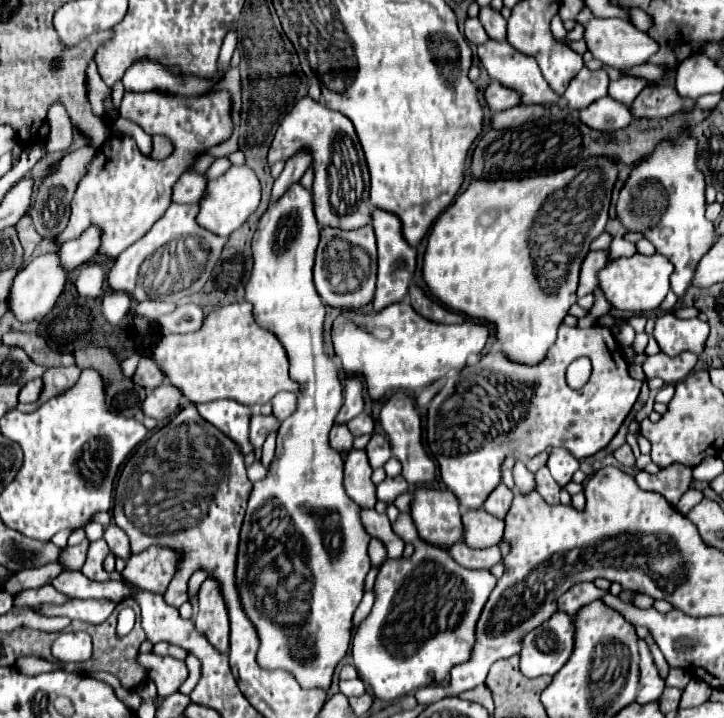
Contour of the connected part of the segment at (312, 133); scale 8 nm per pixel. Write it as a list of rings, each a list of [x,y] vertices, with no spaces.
[[[304,97],[304,99],[300,99],[294,107],[292,107],[292,111],[288,111],[286,115],[284,115],[284,119],[280,121],[280,127],[278,127],[278,131],[276,131],[276,137],[274,137],[274,141],[272,141],[272,147],[270,147],[270,165],[272,163],[276,163],[278,159],[284,159],[286,161],[286,157],[292,157],[292,153],[296,153],[298,149],[310,149],[312,151],[312,157],[314,157],[314,171],[316,171],[316,177],[314,177],[314,187],[312,187],[312,193],[314,193],[314,213],[316,213],[316,219],[318,219],[318,225],[320,225],[320,229],[324,229],[324,227],[338,227],[338,229],[358,229],[358,227],[364,227],[364,225],[368,225],[368,223],[372,223],[372,211],[370,211],[370,203],[368,203],[368,197],[364,195],[364,199],[360,201],[360,205],[358,205],[358,209],[350,215],[350,217],[340,217],[340,215],[336,215],[334,211],[332,211],[332,207],[330,207],[330,201],[328,201],[328,197],[330,197],[330,181],[328,181],[328,185],[326,185],[326,171],[328,171],[328,167],[330,167],[330,163],[332,163],[332,153],[334,153],[334,141],[336,141],[336,137],[338,135],[348,135],[350,139],[352,139],[352,143],[356,145],[356,149],[358,149],[358,153],[360,153],[360,145],[358,145],[358,137],[356,137],[356,131],[354,131],[354,125],[352,125],[352,121],[348,119],[348,117],[344,117],[342,113],[338,113],[338,111],[330,111],[328,107],[324,107],[324,105],[320,105],[318,101],[314,101],[314,99],[310,99],[310,97]]]

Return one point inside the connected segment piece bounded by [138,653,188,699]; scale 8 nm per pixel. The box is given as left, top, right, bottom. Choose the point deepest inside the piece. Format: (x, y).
(168, 674)

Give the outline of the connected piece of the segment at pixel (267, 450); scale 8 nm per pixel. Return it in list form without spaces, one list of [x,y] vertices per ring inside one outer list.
[[[268,435],[266,443],[264,443],[264,447],[262,447],[262,459],[260,459],[260,463],[262,463],[264,467],[268,467],[270,461],[272,461],[272,457],[274,457],[274,443],[276,443],[276,435]]]

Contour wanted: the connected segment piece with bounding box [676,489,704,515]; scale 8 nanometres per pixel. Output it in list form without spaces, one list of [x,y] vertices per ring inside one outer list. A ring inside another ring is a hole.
[[[688,489],[684,495],[682,495],[682,499],[678,501],[678,505],[676,505],[676,509],[680,511],[680,513],[688,513],[700,499],[702,499],[704,495],[700,493],[700,491],[696,491],[696,489]]]

